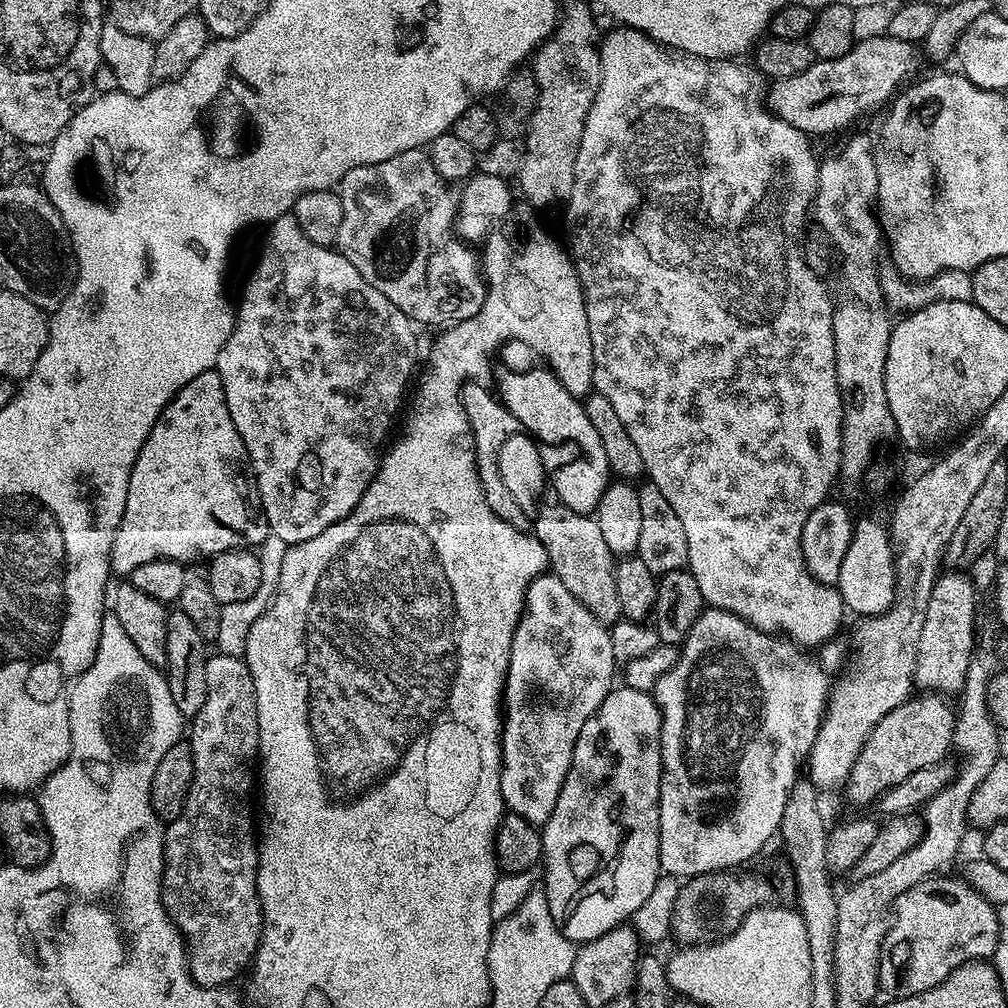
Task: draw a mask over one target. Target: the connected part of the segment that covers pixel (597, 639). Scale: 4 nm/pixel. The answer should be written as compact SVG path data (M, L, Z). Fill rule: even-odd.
M553 574L539 576L524 596L524 612L516 623L508 676L502 697L502 755L500 758L500 789L508 812L518 814L530 824L543 826L554 814L562 782L570 770L574 742L582 734L582 726L602 706L614 687L612 675L618 672L614 658L611 631L594 614L574 598Z

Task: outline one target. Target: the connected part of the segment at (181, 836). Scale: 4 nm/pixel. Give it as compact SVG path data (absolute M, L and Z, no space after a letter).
M223 654L209 655L206 662L206 703L202 710L191 717L192 753L194 754L194 778L188 791L186 802L182 806L182 814L174 818L164 830L164 876L160 879L160 901L168 917L176 923L176 928L188 949L188 972L194 982L203 988L218 988L231 985L231 980L239 974L240 968L247 969L253 963L256 947L260 944L260 929L264 926L264 915L260 909L260 899L256 893L256 867L258 866L258 836L254 831L254 816L252 820L252 796L254 800L254 777L258 772L258 753L260 739L258 738L258 706L254 694L254 678L250 678L250 670L243 659Z

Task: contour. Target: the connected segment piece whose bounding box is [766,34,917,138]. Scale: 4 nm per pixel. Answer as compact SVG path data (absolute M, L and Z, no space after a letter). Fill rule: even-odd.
M887 34L863 40L853 44L852 49L842 58L817 60L810 66L810 70L802 70L802 74L794 78L775 81L766 92L768 109L782 122L790 122L790 126L805 132L809 138L840 132L843 128L850 127L859 116L864 116L867 112L874 111L875 108L882 107L883 109L913 79L911 76L916 68L917 49L906 42L898 42Z

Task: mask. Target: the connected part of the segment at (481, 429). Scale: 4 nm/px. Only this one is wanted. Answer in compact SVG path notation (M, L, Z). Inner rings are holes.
M476 380L465 381L460 389L460 401L463 404L463 409L466 410L467 420L472 427L472 437L475 442L476 476L479 478L480 485L483 488L483 496L486 498L486 504L490 506L491 512L516 531L526 532L531 529L531 519L516 504L499 472L500 450L503 443L510 436L521 433L523 428L521 423L510 414L508 408L493 393L491 395L489 390L480 384L483 383Z

